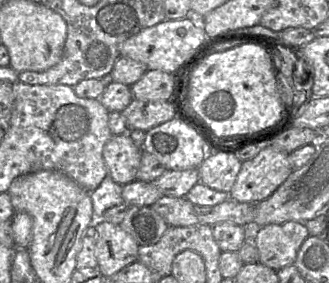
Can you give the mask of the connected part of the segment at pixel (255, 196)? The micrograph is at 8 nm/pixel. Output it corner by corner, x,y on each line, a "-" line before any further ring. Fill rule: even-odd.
268,143
254,158
243,161
229,197
259,203
271,196
292,171
289,154

